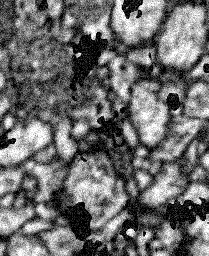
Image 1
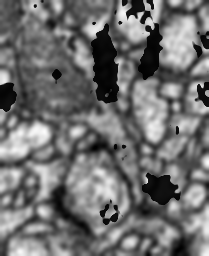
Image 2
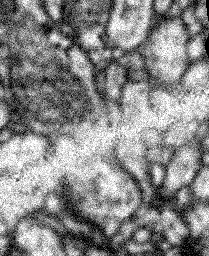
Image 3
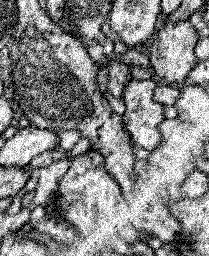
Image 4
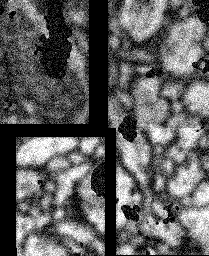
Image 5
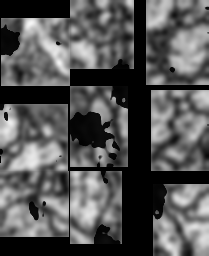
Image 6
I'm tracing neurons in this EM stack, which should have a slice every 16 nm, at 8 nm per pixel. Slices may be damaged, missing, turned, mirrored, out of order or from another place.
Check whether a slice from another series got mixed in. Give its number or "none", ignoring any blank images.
none

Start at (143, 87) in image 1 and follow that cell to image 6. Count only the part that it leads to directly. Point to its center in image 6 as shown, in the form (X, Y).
(157, 113)

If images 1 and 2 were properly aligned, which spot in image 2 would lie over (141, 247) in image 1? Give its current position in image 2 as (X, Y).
(142, 255)

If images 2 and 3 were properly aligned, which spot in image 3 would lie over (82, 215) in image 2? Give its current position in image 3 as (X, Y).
(93, 216)

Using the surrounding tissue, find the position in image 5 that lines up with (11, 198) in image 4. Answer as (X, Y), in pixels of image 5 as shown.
(29, 201)

